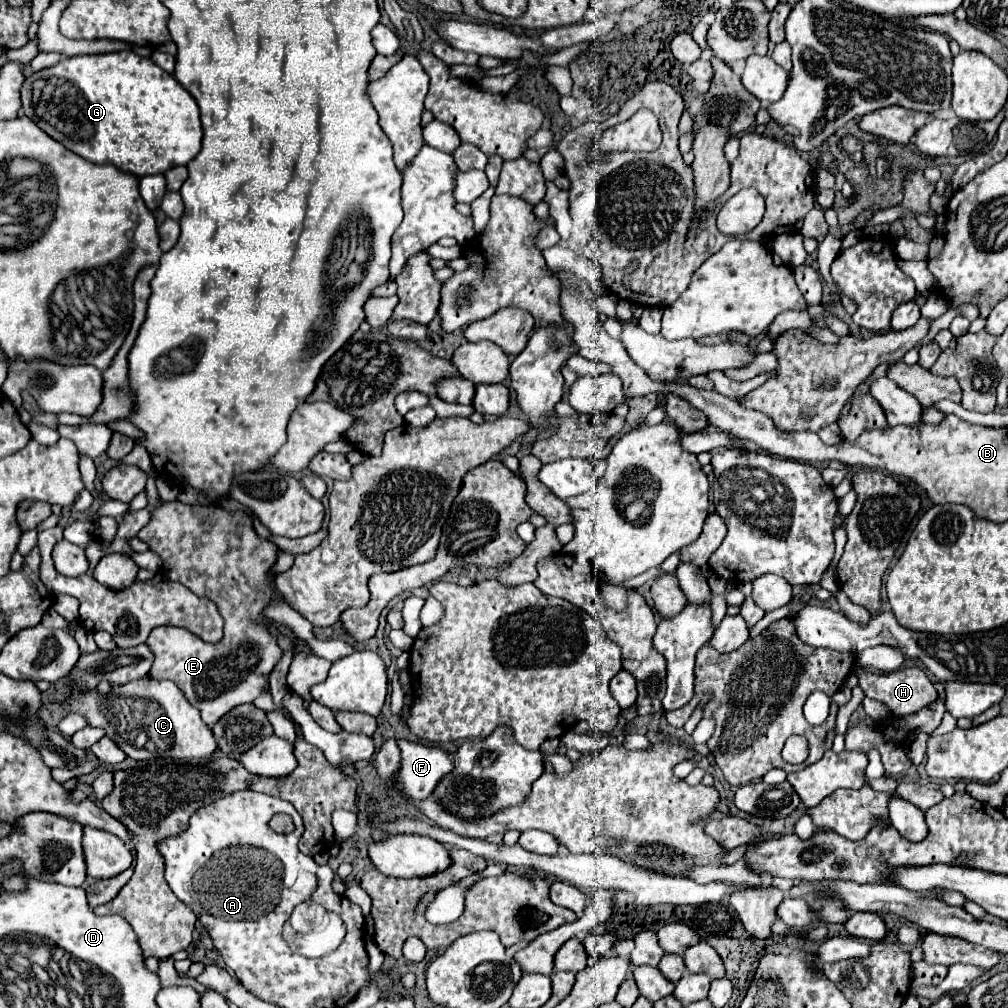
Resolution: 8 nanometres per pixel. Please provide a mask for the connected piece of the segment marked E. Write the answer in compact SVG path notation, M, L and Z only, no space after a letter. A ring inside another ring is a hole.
M163 502L161 506L153 508L149 524L141 528L137 538L149 544L149 550L153 550L163 558L163 572L171 580L185 584L197 596L213 600L217 604L219 614L223 614L225 628L223 628L223 638L217 644L205 644L199 636L193 636L193 632L175 626L153 628L147 640L151 652L155 654L149 676L157 680L173 680L181 688L189 704L199 708L203 722L211 728L231 708L253 702L269 686L267 676L281 658L281 648L277 646L275 638L263 626L255 624L255 620L267 622L265 618L261 618L261 610L267 606L271 598L281 596L273 588L273 584L269 584L269 568L275 564L279 548L271 540L257 536L251 518L245 512L239 510L229 512L217 506L201 506L201 504L187 506L179 502Z

